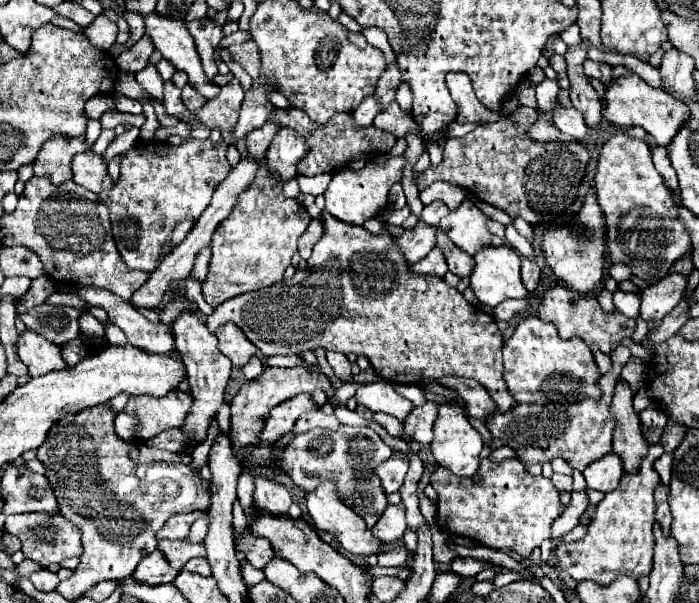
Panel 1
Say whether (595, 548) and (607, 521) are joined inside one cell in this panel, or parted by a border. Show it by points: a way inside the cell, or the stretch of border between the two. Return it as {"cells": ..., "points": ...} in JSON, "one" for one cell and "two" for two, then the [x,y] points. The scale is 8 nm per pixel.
{"cells":"one","points":[[601,535]]}

